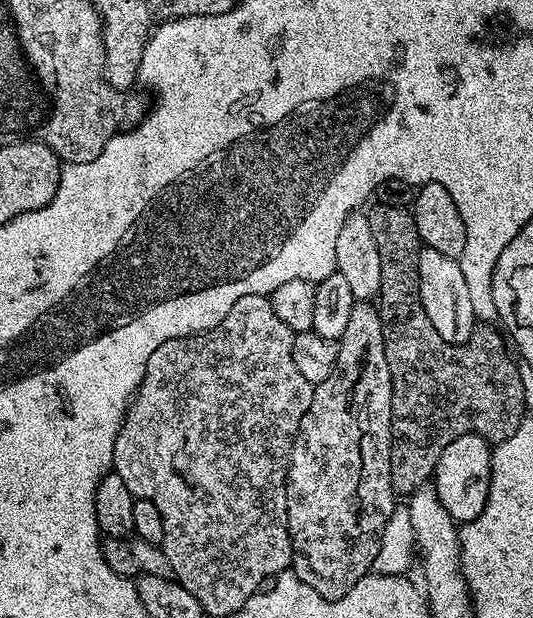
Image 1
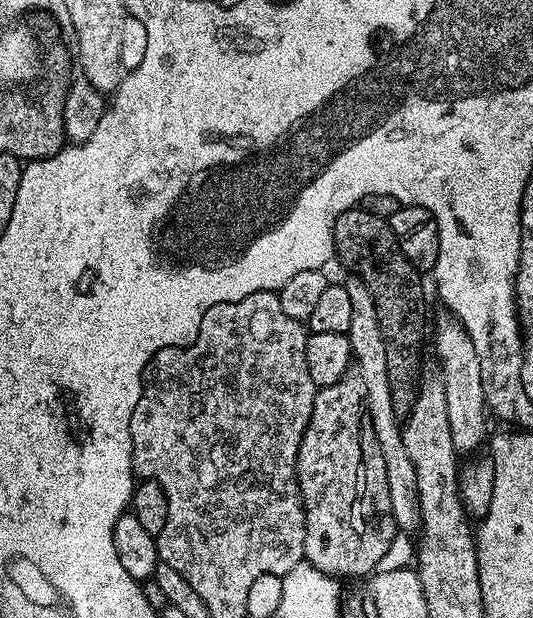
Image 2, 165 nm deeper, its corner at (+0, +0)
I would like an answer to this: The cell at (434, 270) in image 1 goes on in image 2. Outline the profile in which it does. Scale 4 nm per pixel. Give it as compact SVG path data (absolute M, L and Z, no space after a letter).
M447 310L436 316L436 356L440 359L438 375L446 390L446 418L450 422L450 438L458 454L472 452L484 440L488 428L489 413L482 394L482 369L478 367L478 354L474 354L474 342L460 321Z

